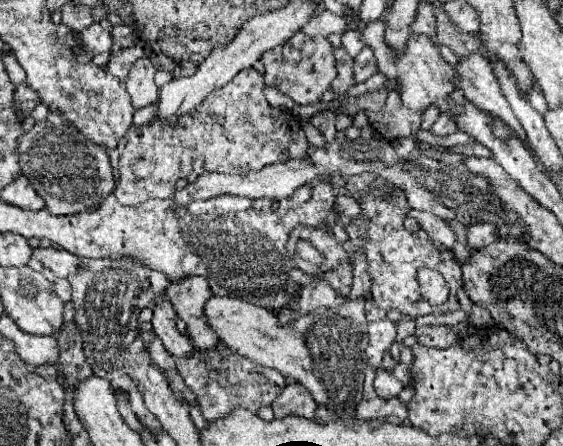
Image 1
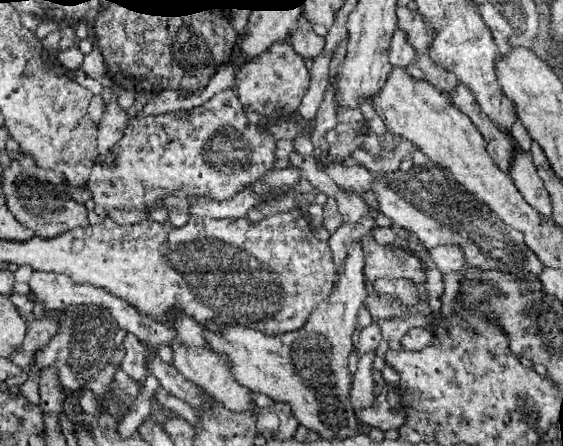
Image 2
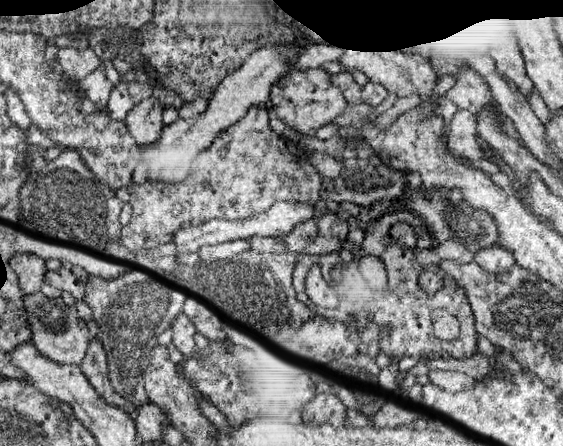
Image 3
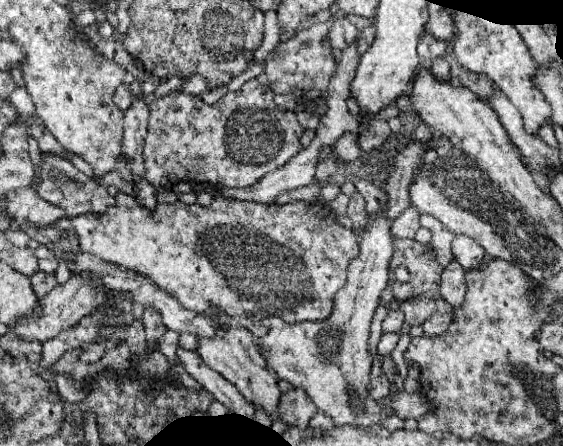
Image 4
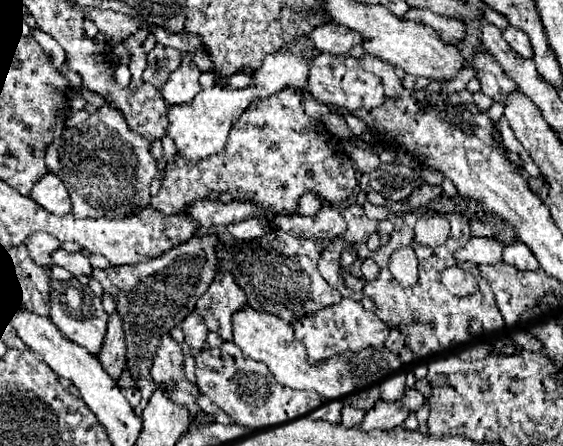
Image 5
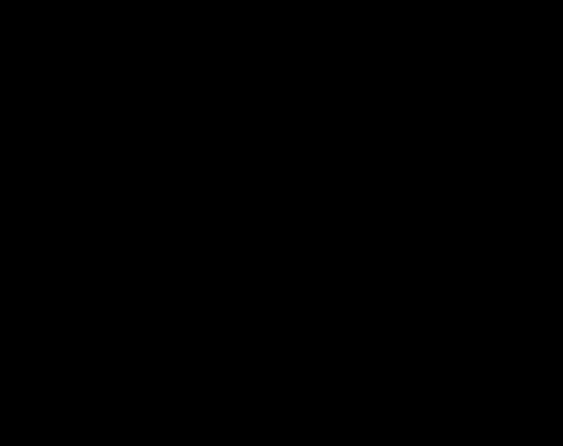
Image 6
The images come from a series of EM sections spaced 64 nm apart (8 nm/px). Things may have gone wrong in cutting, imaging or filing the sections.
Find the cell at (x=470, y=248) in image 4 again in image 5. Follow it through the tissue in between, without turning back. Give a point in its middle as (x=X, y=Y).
(x=517, y=254)

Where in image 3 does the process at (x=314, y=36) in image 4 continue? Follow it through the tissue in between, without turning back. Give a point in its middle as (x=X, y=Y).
(x=306, y=99)

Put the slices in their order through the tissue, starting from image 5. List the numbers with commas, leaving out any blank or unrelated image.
5, 3, 1, 2, 4

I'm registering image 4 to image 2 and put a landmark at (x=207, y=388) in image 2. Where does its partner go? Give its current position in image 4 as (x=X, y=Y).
(x=226, y=371)

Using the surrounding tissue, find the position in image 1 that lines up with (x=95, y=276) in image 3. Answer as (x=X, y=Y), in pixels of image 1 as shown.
(x=75, y=253)

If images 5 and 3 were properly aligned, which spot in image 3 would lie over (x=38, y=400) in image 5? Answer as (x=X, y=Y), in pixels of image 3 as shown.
(x=29, y=423)

